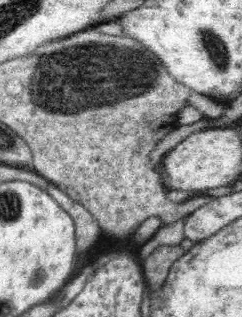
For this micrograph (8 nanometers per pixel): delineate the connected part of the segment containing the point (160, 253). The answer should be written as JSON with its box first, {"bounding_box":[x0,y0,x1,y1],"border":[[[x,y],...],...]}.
{"bounding_box":[140,245,185,292],"border":[[[160,245],[140,262],[142,272],[147,279],[148,285],[153,292],[161,292],[167,281],[171,266],[185,255],[185,249],[178,245]]]}

